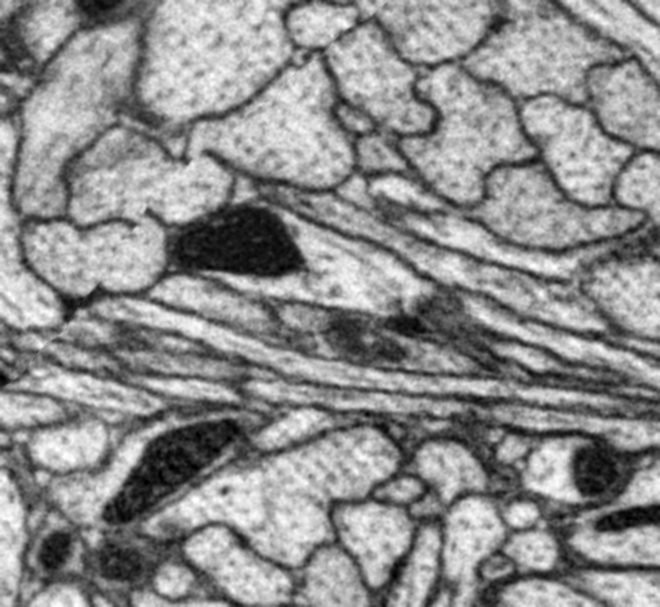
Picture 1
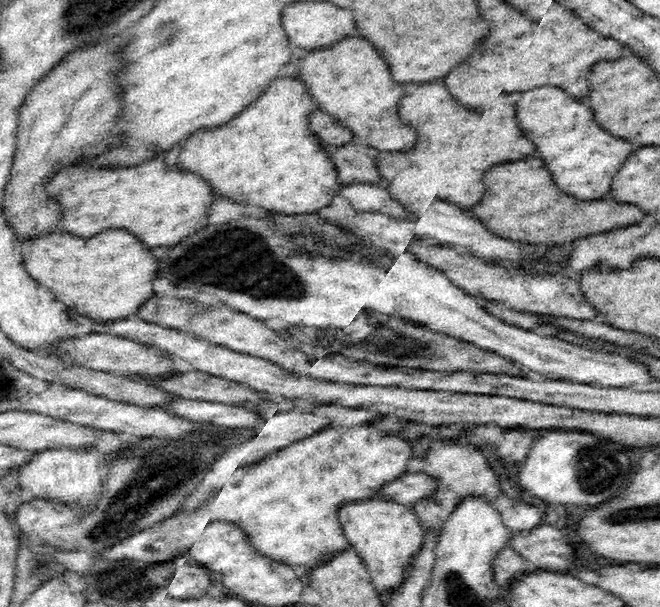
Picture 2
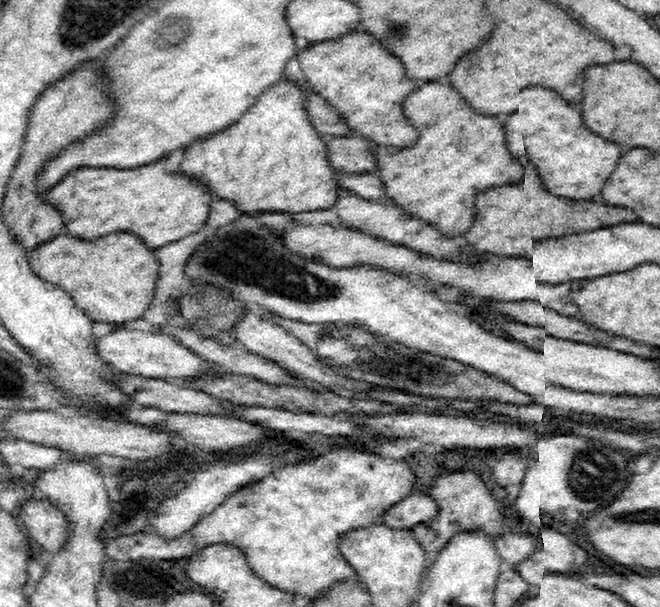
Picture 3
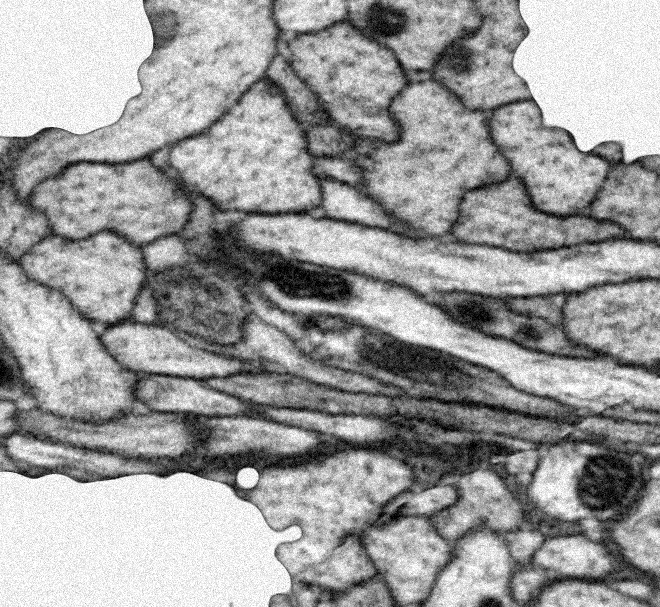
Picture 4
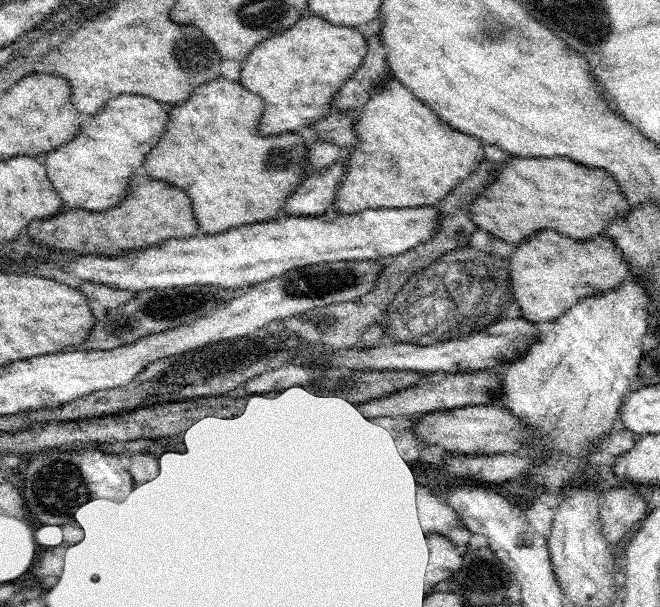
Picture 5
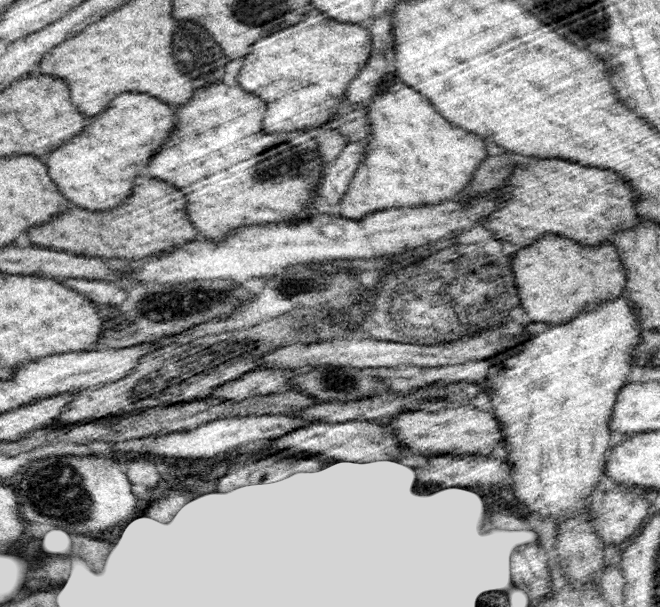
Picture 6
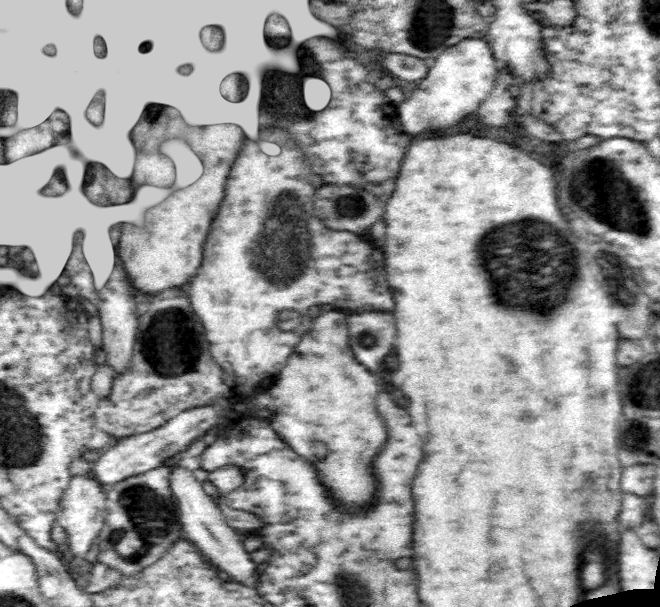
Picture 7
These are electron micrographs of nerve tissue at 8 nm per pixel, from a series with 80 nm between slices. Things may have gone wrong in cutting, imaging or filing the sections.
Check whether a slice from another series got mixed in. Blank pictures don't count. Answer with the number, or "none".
7

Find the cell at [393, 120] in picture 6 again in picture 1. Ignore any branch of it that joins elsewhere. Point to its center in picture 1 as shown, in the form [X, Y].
[287, 134]

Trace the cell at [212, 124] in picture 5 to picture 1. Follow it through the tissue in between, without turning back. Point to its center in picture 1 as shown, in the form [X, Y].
[477, 128]

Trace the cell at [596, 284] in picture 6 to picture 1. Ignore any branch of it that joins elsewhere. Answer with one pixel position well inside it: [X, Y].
[127, 252]

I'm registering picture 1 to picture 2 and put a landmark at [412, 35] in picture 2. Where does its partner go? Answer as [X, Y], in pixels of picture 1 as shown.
[426, 16]

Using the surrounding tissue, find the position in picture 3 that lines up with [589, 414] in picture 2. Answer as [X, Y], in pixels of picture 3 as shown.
[582, 416]

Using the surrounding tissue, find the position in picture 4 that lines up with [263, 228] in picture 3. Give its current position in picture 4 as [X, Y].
[253, 223]

